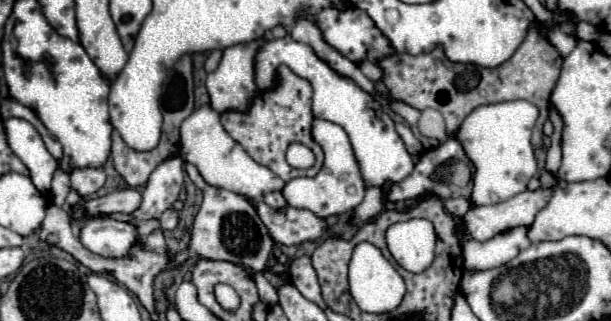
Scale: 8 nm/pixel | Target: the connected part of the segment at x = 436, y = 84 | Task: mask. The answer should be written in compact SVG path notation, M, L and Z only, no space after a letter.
M530 26L526 40L514 52L512 60L504 62L500 68L480 68L476 64L456 64L450 62L442 48L432 50L430 54L390 54L378 60L382 68L382 82L390 90L392 100L404 102L416 110L434 108L442 112L446 120L446 132L452 136L458 132L466 116L484 104L496 104L506 100L528 100L538 108L546 108L550 102L552 88L560 76L562 56L552 48L546 36L536 26Z

